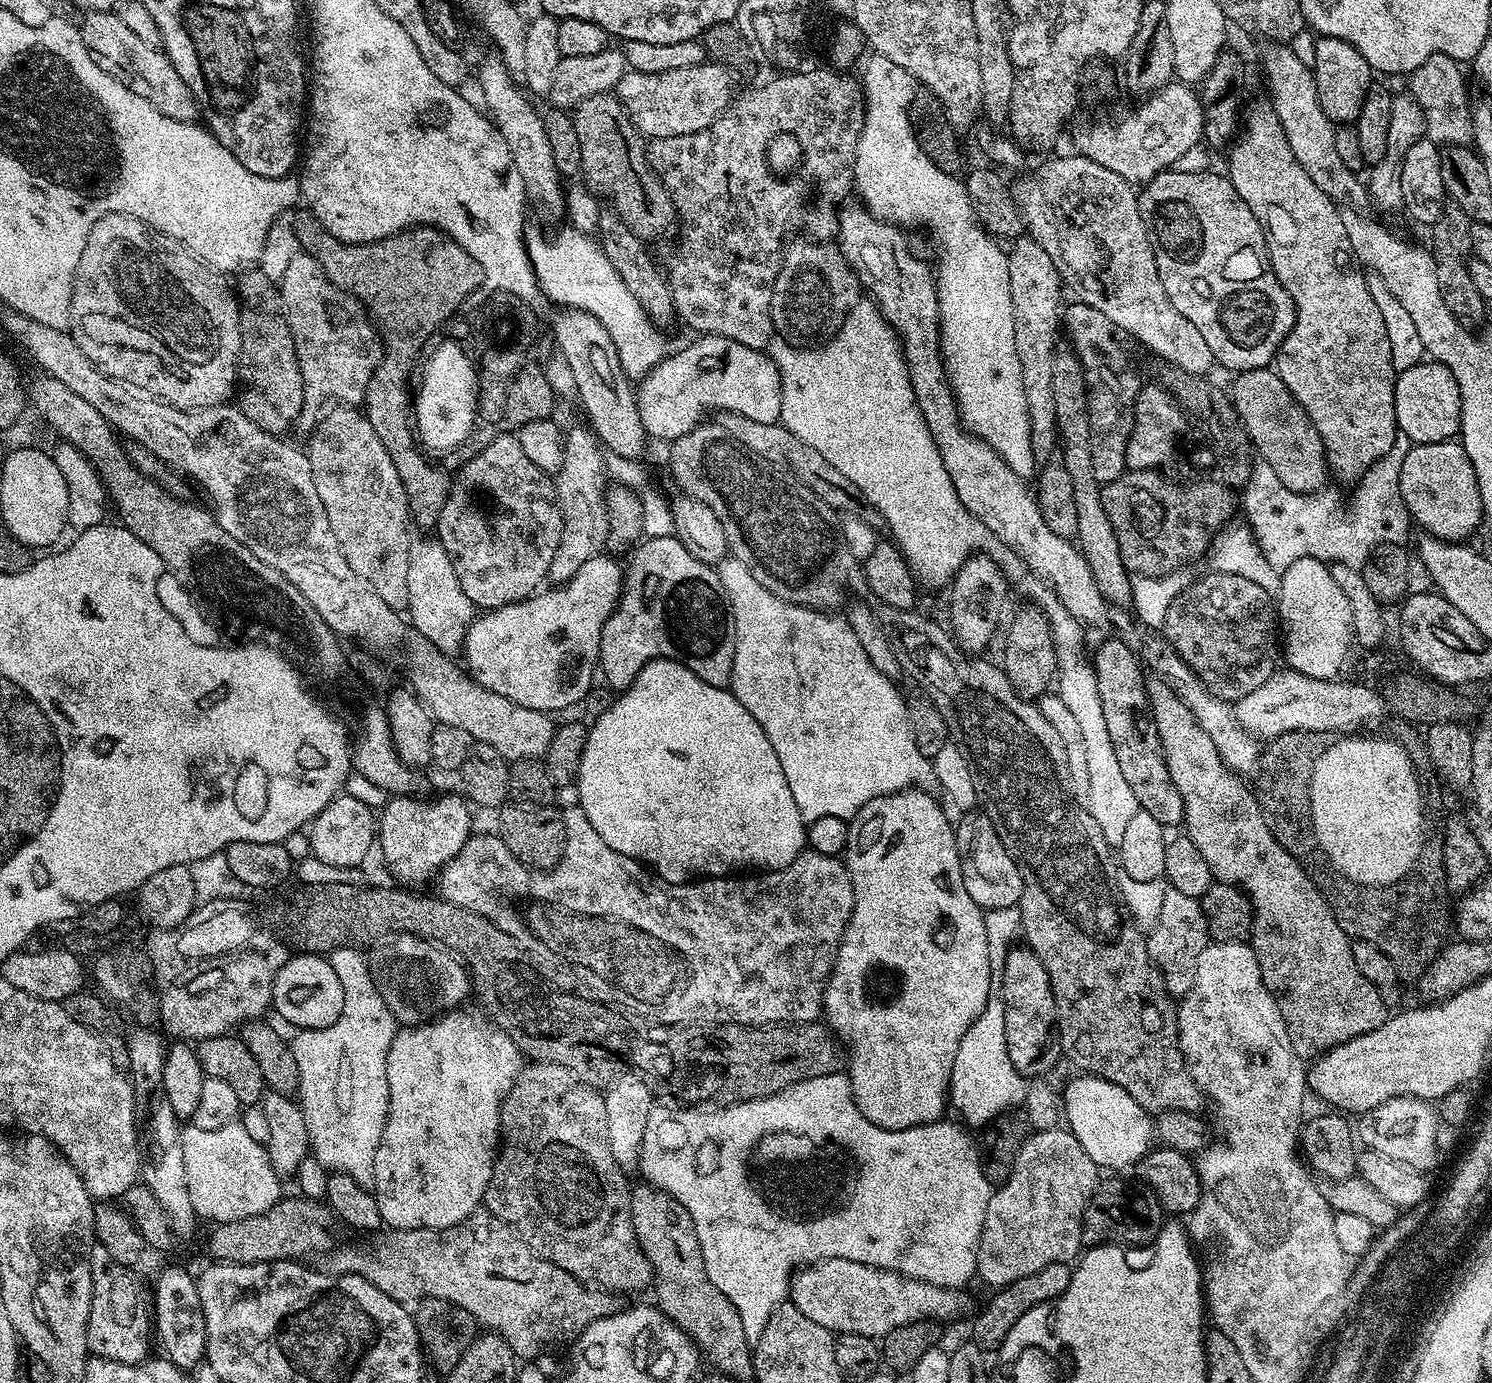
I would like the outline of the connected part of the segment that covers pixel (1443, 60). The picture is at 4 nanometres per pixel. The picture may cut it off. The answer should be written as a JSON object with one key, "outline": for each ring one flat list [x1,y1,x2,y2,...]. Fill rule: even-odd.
{"outline":[[1434,54,1410,73,1407,91,1422,106,1426,122,1425,137,1438,146,1472,144,1472,104,1464,81,1461,61,1446,54]]}

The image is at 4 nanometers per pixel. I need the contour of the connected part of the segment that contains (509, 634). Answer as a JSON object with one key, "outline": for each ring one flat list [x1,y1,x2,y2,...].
{"outline":[[608,554,595,556,594,558,590,558,590,562,583,563,578,570,578,574,574,574,574,578,570,578,565,584,549,587,549,592,544,592,545,590,537,591,535,594,529,596,528,599,517,604,493,608,485,611,483,614,477,615,476,619,472,621,472,625,468,628,468,634,464,638,464,647,462,649,462,656,468,659,466,668,472,679,482,687,490,689,494,694,502,694,502,698,510,698,510,702,514,702,518,706,526,706,530,710,557,714,556,712,570,707,571,704,574,704,574,706,579,705,587,694,588,689,594,684,592,672,598,667,600,658,602,626,606,626,610,614,616,608,616,603,620,600,620,594,624,586,622,564,619,564,616,560,619,559,613,558]]}

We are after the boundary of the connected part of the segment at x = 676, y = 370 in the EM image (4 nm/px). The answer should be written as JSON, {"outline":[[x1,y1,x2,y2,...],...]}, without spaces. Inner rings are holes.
{"outline":[[700,334,689,348,665,355,664,359,639,381,635,389,638,414,642,414,642,426,649,437,671,442,694,430,705,419,704,412,721,408,721,413,745,416,754,422,779,421,782,394,780,393,780,370,767,351,742,346,734,338,715,334]]}

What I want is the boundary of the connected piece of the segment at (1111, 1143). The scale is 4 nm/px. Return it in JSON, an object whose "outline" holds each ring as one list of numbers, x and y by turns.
{"outline":[[1076,1074,1072,1081,1062,1088,1062,1116,1069,1132,1078,1138,1082,1150,1090,1154,1096,1167,1101,1170,1131,1169,1154,1144,1153,1117,1122,1086,1103,1080,1091,1074]]}

